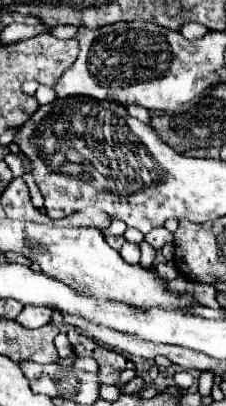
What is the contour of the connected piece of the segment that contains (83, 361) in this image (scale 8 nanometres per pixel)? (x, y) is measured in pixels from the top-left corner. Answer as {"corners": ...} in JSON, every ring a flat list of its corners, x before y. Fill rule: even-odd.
{"corners":[[77,356,73,364,73,367,94,374,98,373,98,363,93,358]]}

